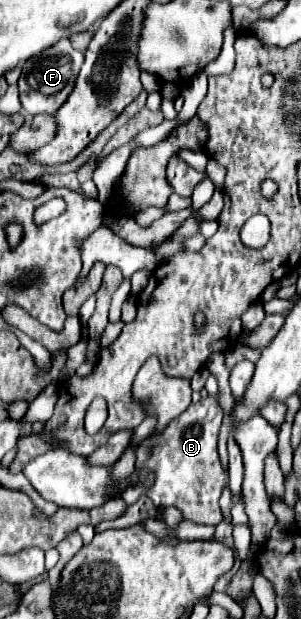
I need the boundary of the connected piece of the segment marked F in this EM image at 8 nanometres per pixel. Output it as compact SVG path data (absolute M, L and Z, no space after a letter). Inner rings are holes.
M61 39L49 51L39 53L37 57L31 57L23 65L23 73L19 79L19 93L21 93L21 103L23 103L23 113L33 115L33 113L55 113L67 95L71 93L75 85L75 77L81 69L83 63L83 53L79 53L69 39ZM31 111L31 113L29 113Z

